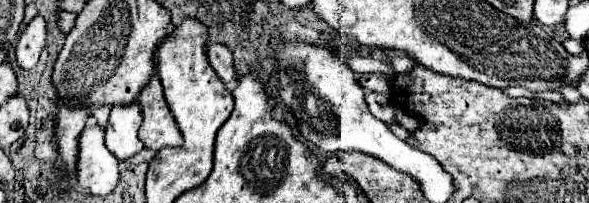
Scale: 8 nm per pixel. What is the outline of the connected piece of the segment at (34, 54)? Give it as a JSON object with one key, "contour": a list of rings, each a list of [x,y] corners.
{"contour":[[[36,16],[28,26],[26,30],[20,34],[20,40],[18,40],[18,46],[16,46],[16,60],[18,60],[18,66],[24,68],[24,70],[30,70],[36,66],[38,58],[40,58],[40,52],[46,44],[46,30],[48,22],[44,16]]]}

